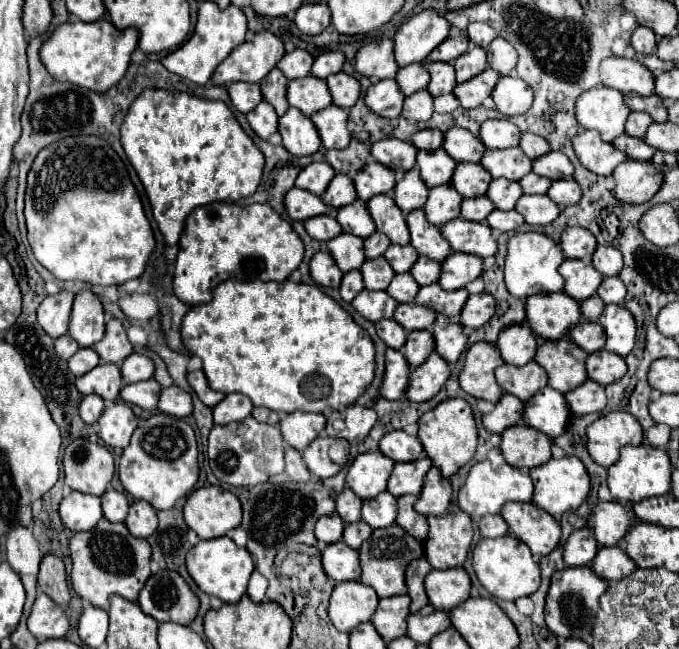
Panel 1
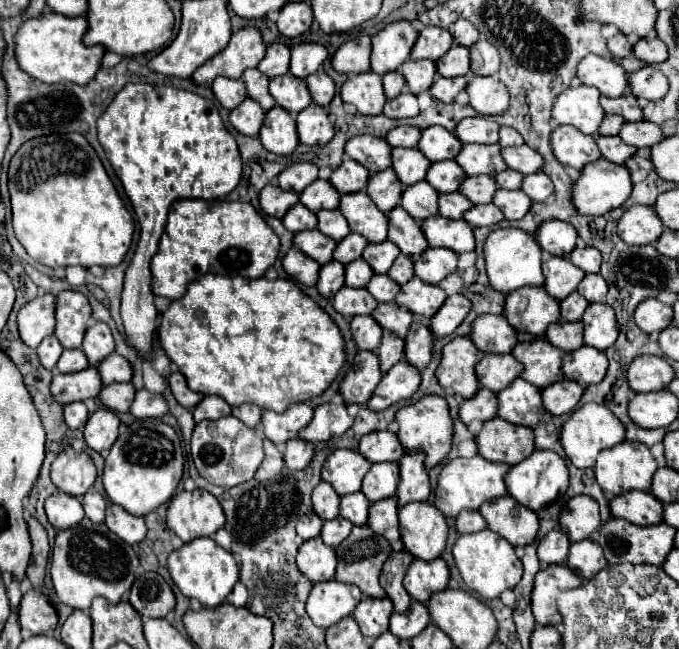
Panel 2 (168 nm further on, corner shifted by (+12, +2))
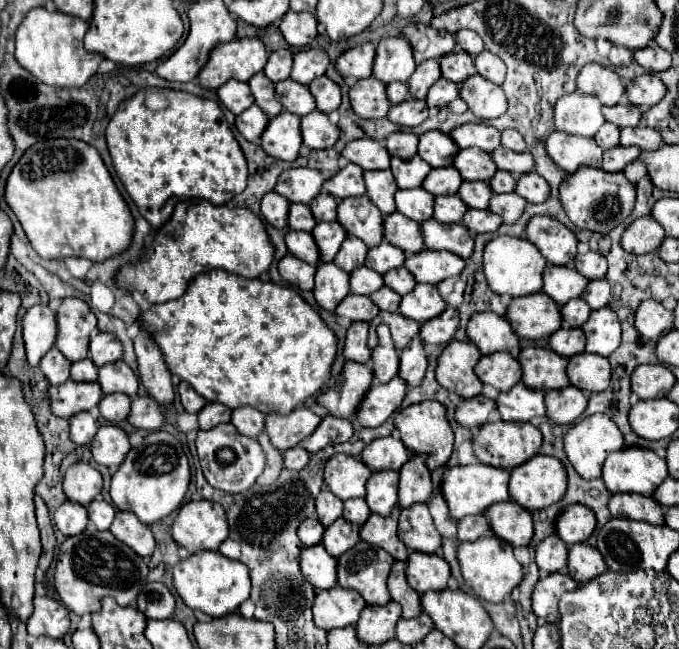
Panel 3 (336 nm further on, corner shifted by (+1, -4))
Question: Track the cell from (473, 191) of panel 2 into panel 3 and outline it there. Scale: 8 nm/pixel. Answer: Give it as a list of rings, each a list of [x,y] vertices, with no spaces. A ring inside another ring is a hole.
[[[463,181],[457,193],[471,209],[487,209],[487,203],[493,195],[491,185],[485,181]]]

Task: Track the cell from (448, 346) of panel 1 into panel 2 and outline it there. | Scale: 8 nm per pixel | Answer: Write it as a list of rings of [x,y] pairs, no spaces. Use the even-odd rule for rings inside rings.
[[[414,323],[404,339],[404,359],[422,371],[432,359],[432,333],[428,333],[428,325]]]

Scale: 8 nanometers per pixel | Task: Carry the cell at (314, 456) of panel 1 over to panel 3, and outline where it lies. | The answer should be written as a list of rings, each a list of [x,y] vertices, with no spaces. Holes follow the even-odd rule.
[[[299,445],[283,453],[285,467],[287,467],[287,469],[295,469],[295,471],[303,469],[303,467],[309,463],[309,457],[311,457],[311,455],[309,455],[309,453],[307,453],[303,447],[299,447]]]

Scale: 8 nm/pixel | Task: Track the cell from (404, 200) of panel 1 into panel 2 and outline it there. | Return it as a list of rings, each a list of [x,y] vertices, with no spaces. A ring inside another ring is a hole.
[[[384,169],[380,173],[370,175],[368,185],[366,185],[368,197],[374,201],[374,205],[382,213],[392,211],[400,203],[402,189],[404,189],[404,185],[400,181],[396,181],[396,173],[392,173],[392,169]]]

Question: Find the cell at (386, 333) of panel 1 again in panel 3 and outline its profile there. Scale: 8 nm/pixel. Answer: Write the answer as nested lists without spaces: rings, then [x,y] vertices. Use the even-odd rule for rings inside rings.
[[[351,323],[349,331],[347,331],[343,355],[357,363],[369,363],[371,349],[367,347],[367,335],[369,335],[369,323]]]

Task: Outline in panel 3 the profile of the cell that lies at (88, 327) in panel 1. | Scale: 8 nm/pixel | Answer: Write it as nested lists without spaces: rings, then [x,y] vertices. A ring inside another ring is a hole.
[[[63,299],[57,309],[57,341],[55,347],[67,355],[69,361],[81,361],[87,357],[91,333],[97,329],[97,319],[91,307],[77,299]]]

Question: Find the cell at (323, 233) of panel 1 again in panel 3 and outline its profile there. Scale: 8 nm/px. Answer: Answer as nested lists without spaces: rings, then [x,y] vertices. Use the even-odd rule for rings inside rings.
[[[295,203],[289,207],[289,227],[295,231],[311,231],[317,225],[311,209],[303,203]]]

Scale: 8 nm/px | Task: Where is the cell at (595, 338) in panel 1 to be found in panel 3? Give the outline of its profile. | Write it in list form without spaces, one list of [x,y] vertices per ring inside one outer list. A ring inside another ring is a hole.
[[[559,329],[549,337],[549,347],[561,357],[571,357],[585,351],[585,335],[581,329]]]

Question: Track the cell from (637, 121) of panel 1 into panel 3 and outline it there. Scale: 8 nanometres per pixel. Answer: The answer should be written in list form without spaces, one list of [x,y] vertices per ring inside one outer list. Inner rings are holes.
[[[603,123],[597,133],[597,143],[601,149],[611,149],[619,145],[619,127],[615,127],[613,123]]]

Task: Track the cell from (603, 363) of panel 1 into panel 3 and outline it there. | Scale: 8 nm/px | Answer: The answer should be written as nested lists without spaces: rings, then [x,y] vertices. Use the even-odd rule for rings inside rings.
[[[579,353],[569,359],[567,375],[571,385],[587,391],[605,391],[611,379],[611,365],[607,357],[595,353]]]

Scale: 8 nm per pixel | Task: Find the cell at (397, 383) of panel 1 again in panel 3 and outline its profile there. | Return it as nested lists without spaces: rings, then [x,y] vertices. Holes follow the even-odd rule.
[[[347,361],[345,369],[343,369],[343,381],[339,381],[329,391],[321,393],[317,397],[317,401],[323,407],[327,407],[331,415],[351,419],[357,413],[359,403],[363,401],[365,393],[371,389],[373,379],[375,377],[371,375],[369,365]]]

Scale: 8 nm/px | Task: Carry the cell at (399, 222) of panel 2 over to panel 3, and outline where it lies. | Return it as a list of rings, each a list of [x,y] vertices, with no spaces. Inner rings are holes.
[[[399,211],[385,217],[383,237],[387,243],[403,249],[405,253],[415,253],[423,249],[423,231],[419,231],[419,223],[399,215]]]

